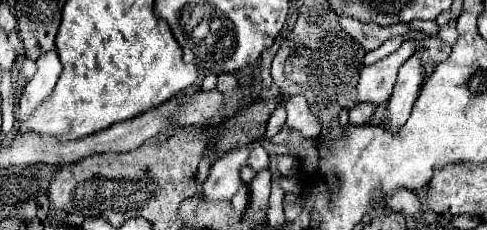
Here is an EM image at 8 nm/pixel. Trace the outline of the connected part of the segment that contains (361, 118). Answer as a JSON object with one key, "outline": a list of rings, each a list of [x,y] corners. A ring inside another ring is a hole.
{"outline":[[[359,103],[353,109],[349,109],[349,123],[353,123],[353,125],[365,125],[371,119],[373,113],[375,113],[375,105],[363,105],[363,103]]]}

